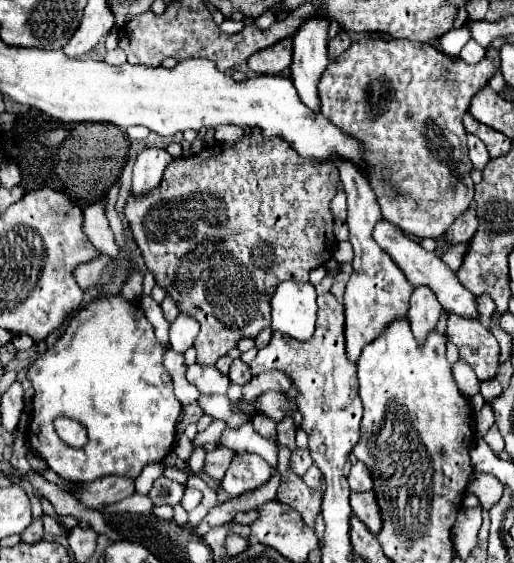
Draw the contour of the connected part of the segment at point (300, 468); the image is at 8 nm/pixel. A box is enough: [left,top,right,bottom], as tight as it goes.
[290,449,312,475]

